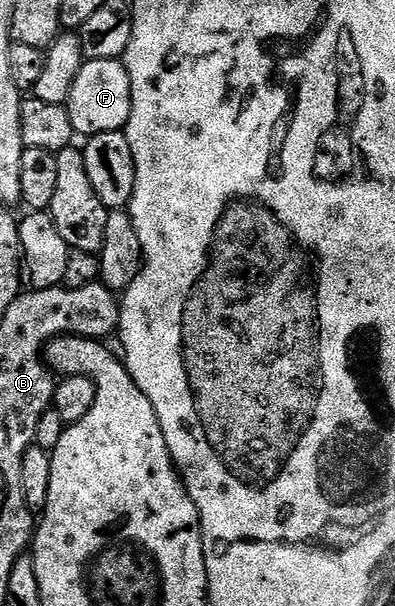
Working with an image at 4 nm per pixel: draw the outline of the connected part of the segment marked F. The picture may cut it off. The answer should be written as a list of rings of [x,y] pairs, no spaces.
[[[123,59],[85,60],[82,70],[78,70],[78,78],[74,78],[66,107],[70,114],[72,131],[77,137],[87,138],[94,134],[119,132],[126,127],[132,109],[132,91],[130,74]]]

